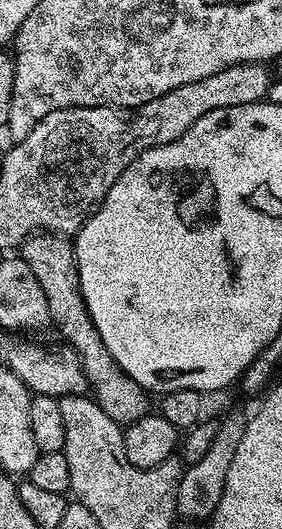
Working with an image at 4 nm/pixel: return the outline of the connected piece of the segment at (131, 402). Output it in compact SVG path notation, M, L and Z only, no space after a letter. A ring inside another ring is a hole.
M31 232L20 246L20 256L36 274L36 280L40 282L40 287L48 298L48 311L53 328L58 328L58 333L62 336L59 338L76 351L84 367L89 392L104 411L104 415L108 415L108 419L123 427L146 416L147 390L138 386L120 368L116 359L108 355L108 347L104 347L104 339L100 339L100 331L96 331L92 323L92 315L84 303L84 295L80 287L80 271L76 263L73 240L61 233Z

